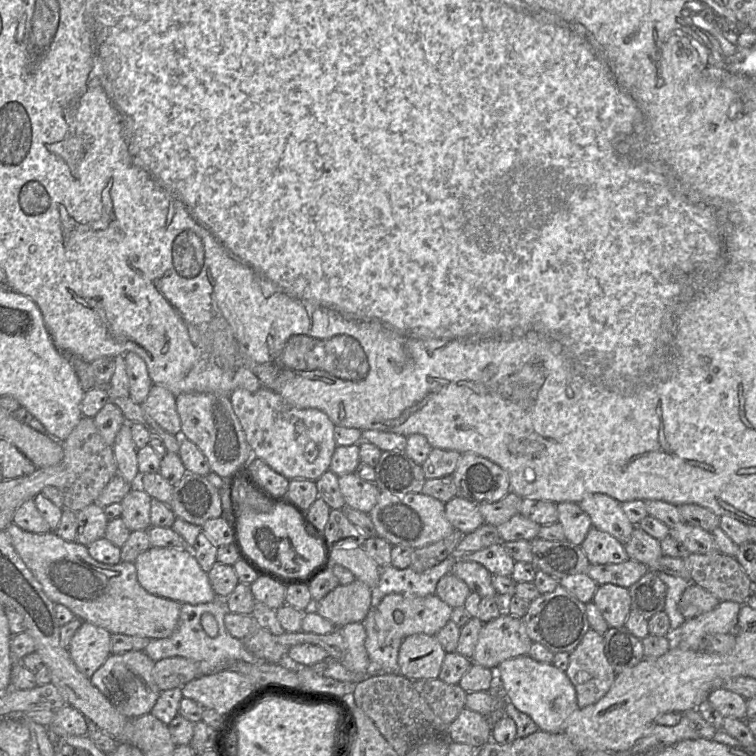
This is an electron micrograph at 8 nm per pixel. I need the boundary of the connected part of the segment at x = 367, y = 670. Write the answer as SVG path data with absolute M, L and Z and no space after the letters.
M362 622L349 623L340 630L346 642L342 664L356 675L371 675L371 662L365 648L366 631Z

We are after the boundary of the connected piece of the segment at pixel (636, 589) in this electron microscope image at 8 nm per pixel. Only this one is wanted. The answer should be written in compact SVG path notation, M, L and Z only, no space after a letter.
M648 571L629 588L631 610L647 620L664 610L667 587L655 571Z

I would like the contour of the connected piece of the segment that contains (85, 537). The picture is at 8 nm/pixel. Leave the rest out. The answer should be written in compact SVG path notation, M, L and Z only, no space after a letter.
M93 503L78 511L76 515L78 522L77 543L88 546L104 537L109 520L104 513L103 507Z

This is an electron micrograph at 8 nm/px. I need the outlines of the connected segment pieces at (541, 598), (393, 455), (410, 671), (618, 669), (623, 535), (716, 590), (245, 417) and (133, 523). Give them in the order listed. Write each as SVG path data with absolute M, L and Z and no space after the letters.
M560 584L554 591L540 594L534 600L530 601L528 611L522 620L531 640L542 644L554 654L559 652L570 654L580 643L585 633L590 629L585 611L585 604L560 586Z
M402 450L382 451L374 469L374 483L393 493L420 493L426 481L422 467Z
M419 633L407 636L399 648L399 673L412 681L436 679L445 654L434 635Z
M624 626L608 628L603 637L605 655L616 675L634 667L645 658L642 641Z
M603 493L590 494L578 503L589 515L593 527L608 532L625 545L630 540L635 525L625 514L621 504Z
M710 552L705 554L689 553L683 559L690 571L690 580L709 591L720 602L733 601L743 605L754 594L755 586L735 557L722 552Z
M236 389L229 395L253 457L265 461L274 471L287 479L316 481L330 469L337 447L334 439L335 424L323 411L299 408L269 389L249 391Z
M133 487L120 502L121 518L132 531L148 531L151 527L150 510L152 498L140 487Z

